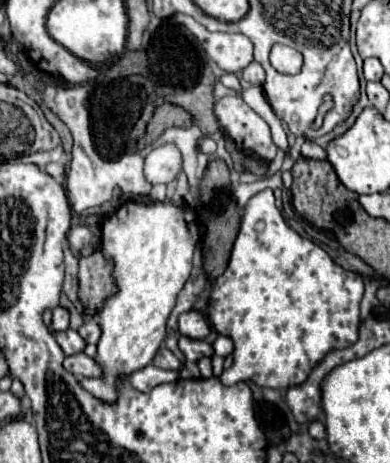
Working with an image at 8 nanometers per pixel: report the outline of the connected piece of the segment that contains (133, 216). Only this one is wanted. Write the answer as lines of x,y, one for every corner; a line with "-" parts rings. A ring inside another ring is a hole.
172,199
152,203
128,201
104,219
104,255
114,261
120,291
98,313
102,337
94,359
104,367
104,379
82,379
82,387
88,393
112,403
120,377
146,367
154,359
166,337
166,321
176,305
176,295
192,271
192,255
198,243
200,229
194,211
176,205

